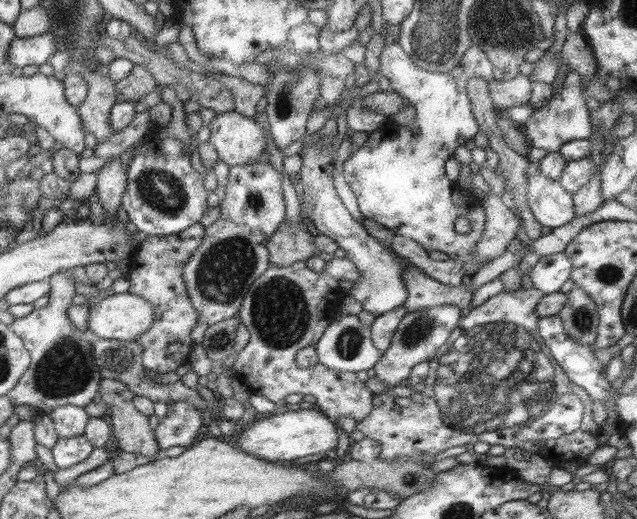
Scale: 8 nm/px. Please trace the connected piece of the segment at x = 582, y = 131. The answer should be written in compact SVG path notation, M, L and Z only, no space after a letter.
M571 70L564 79L559 94L551 96L543 107L534 109L531 116L519 126L530 147L544 149L547 152L558 151L558 147L566 141L588 139L591 134L590 112L585 106L586 96L583 95L580 75Z

